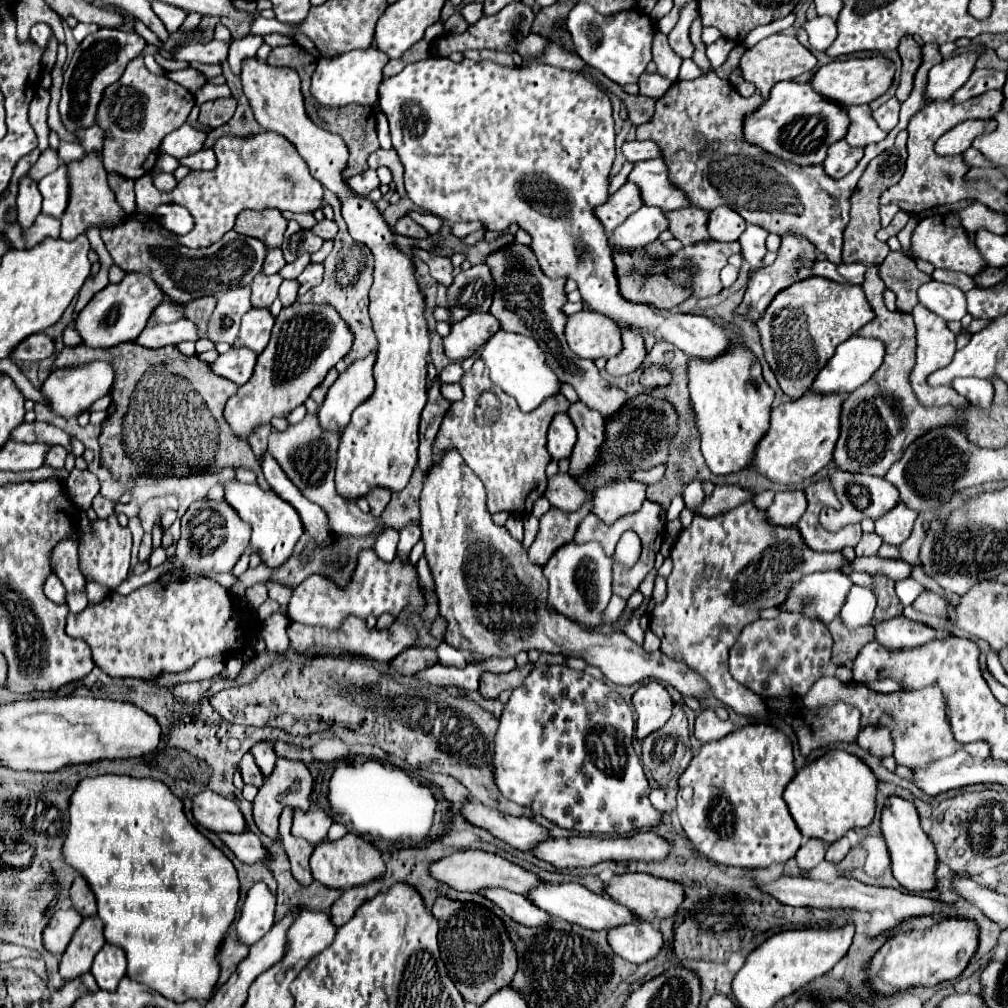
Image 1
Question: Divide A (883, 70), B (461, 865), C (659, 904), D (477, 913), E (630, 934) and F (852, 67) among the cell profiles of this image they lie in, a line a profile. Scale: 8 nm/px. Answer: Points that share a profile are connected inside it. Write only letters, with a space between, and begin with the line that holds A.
A F
B
C
D
E

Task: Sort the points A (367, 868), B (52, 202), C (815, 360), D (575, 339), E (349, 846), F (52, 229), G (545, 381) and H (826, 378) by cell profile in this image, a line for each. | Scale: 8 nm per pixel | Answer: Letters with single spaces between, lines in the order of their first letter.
A E
B
C
D
F
G
H

